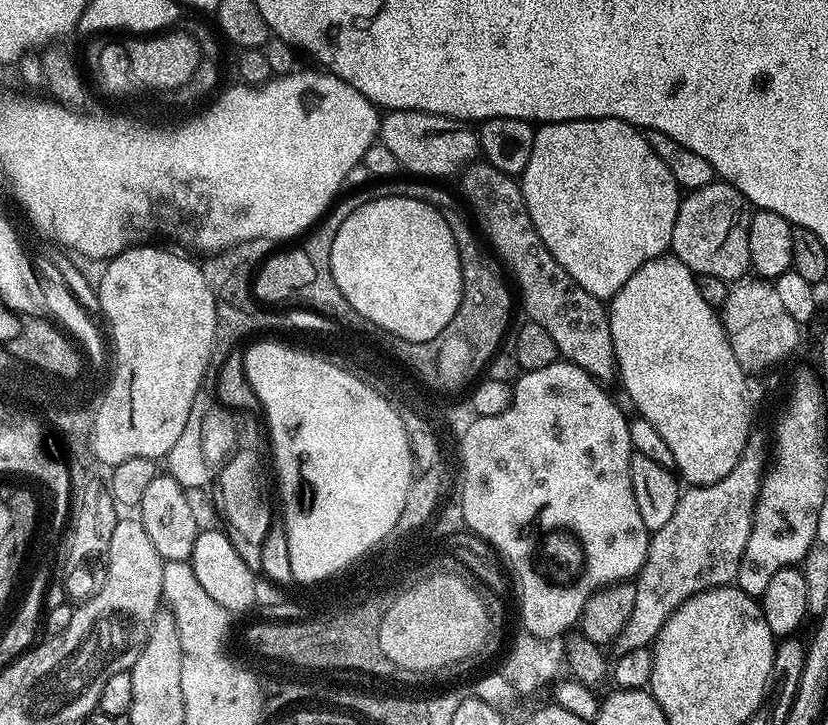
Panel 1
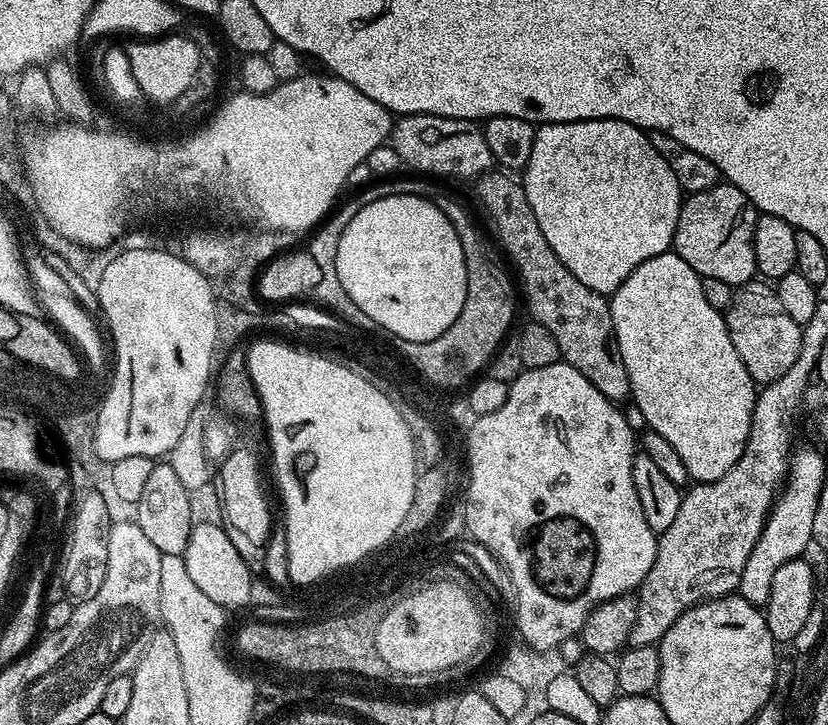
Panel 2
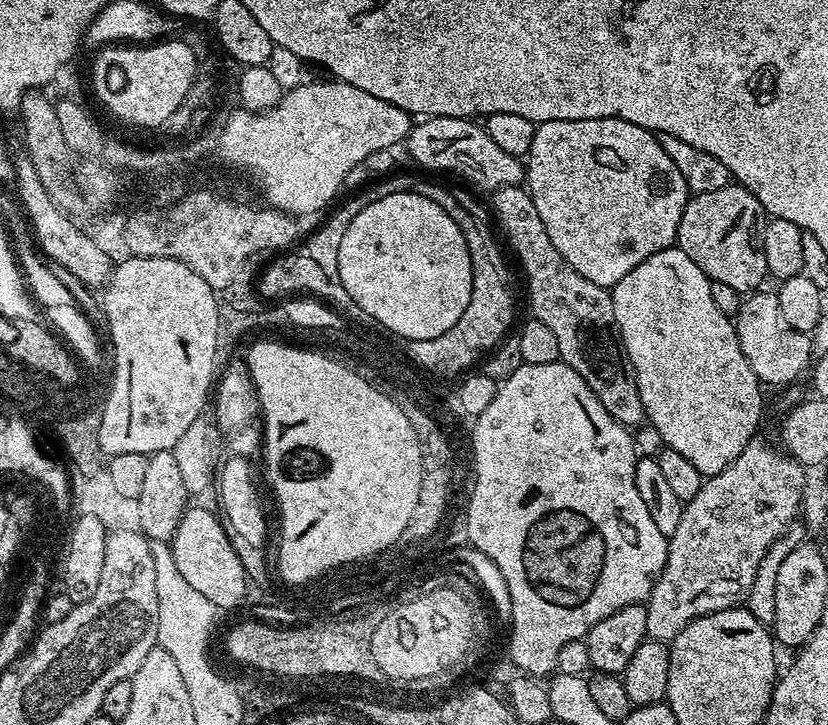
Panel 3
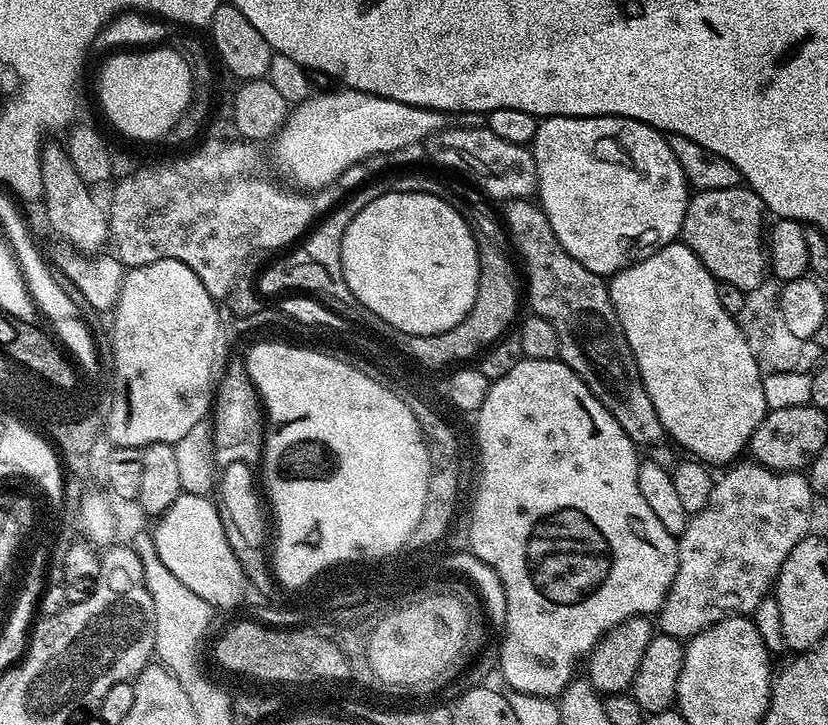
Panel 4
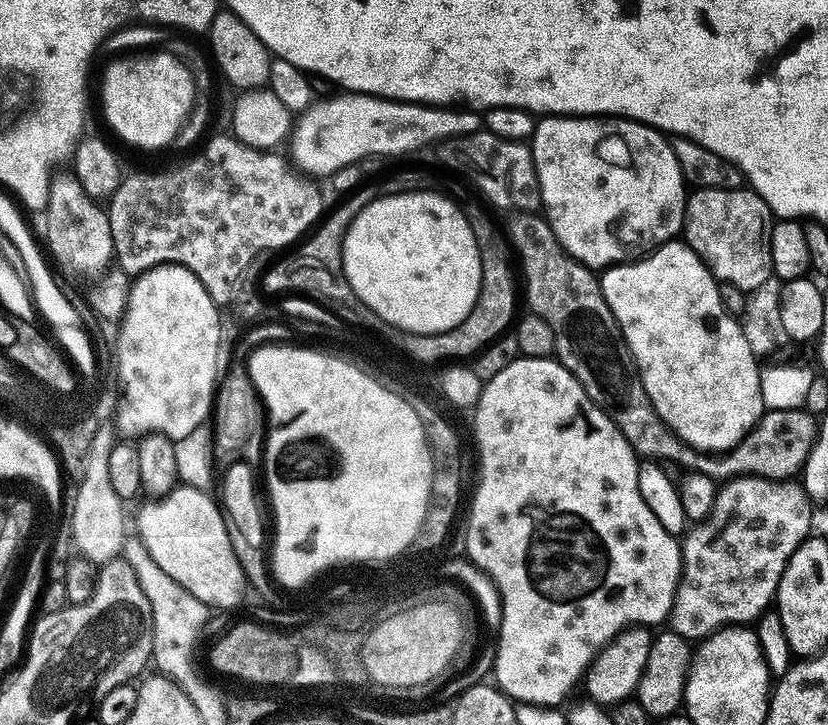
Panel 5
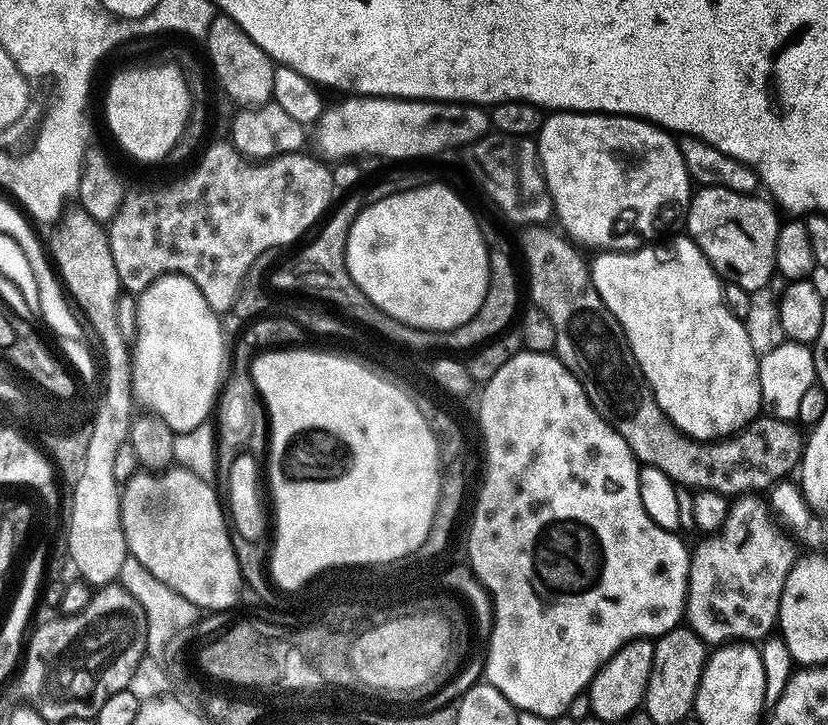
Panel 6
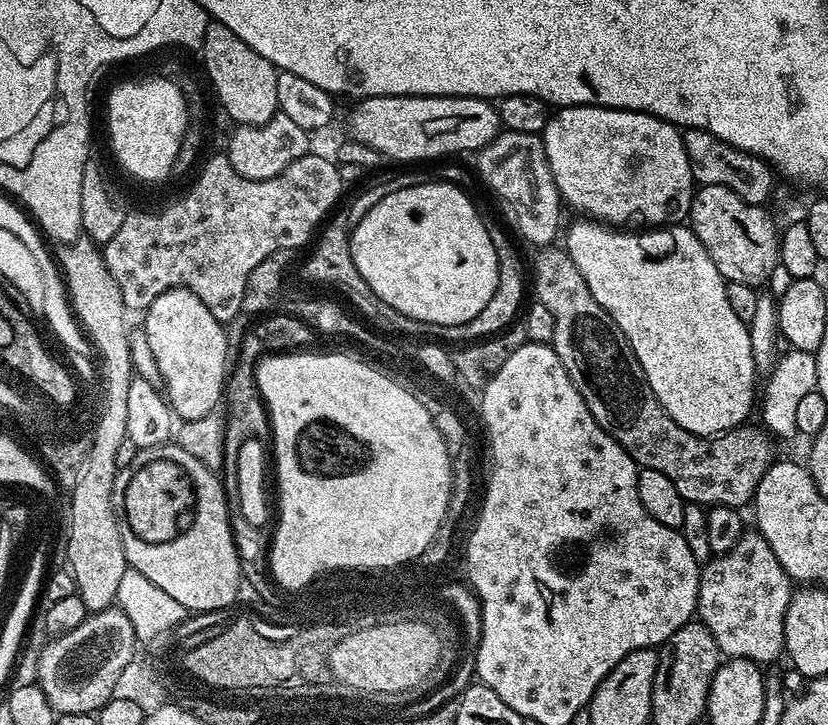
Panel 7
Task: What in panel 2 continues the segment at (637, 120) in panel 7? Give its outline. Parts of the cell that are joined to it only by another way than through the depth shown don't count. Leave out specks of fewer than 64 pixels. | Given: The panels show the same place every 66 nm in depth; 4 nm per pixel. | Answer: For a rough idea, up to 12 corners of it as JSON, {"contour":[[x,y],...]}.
{"contour":[[621,120],[541,124],[522,170],[562,266],[611,294],[682,193]]}

